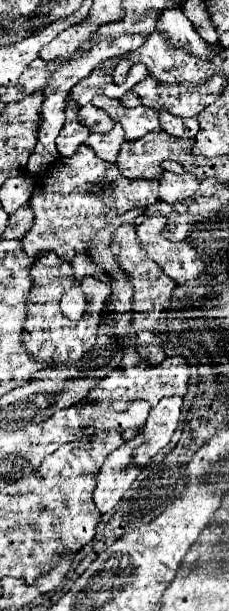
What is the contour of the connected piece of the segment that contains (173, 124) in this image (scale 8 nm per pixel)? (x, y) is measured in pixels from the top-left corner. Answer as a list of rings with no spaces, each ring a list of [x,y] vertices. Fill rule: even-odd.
[[[167,109],[159,111],[161,117],[161,129],[167,131],[169,135],[175,137],[195,137],[199,131],[199,121],[195,117],[185,119],[185,117],[177,117],[173,113],[169,113]]]

